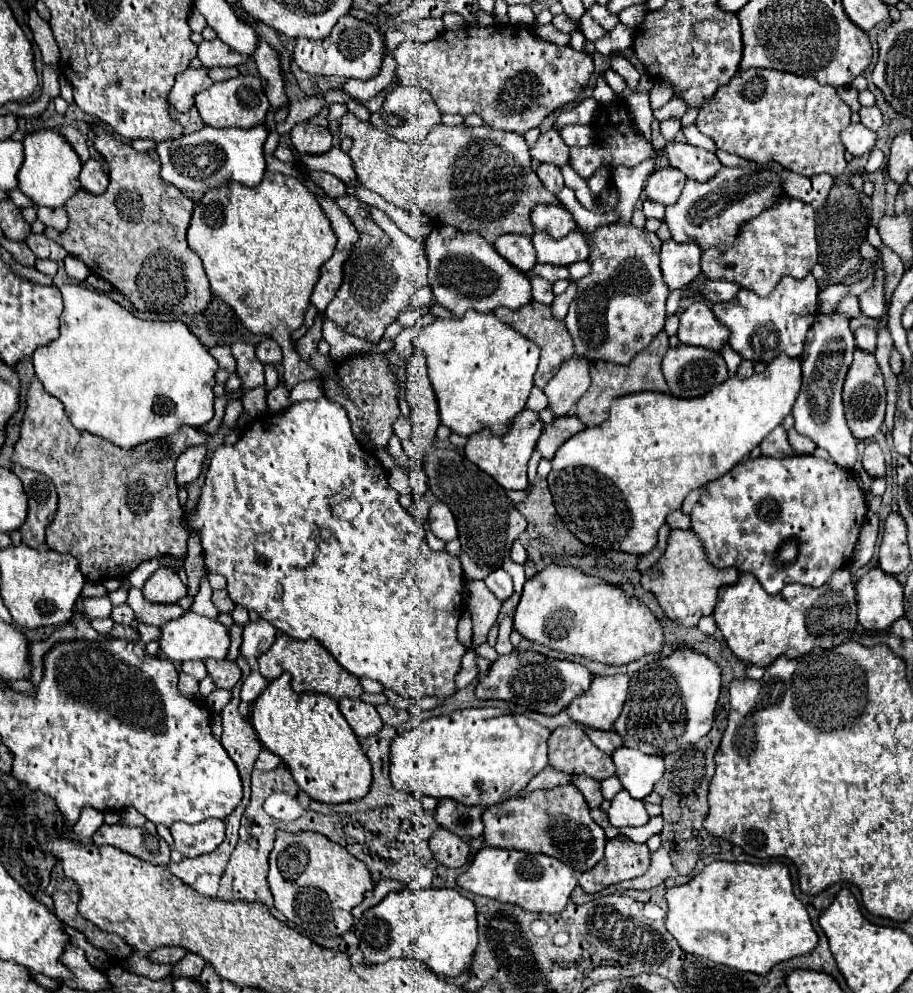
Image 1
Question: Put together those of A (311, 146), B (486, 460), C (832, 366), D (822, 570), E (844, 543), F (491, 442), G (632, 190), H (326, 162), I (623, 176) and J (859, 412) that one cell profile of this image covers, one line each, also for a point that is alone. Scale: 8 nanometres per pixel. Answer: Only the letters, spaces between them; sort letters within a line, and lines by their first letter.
A
B F
C
D E
G I
H
J

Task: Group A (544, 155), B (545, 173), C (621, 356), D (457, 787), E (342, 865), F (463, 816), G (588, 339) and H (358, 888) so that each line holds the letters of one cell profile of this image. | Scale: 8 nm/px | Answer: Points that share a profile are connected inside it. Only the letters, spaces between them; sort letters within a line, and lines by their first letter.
A
B
C G
D
E H
F

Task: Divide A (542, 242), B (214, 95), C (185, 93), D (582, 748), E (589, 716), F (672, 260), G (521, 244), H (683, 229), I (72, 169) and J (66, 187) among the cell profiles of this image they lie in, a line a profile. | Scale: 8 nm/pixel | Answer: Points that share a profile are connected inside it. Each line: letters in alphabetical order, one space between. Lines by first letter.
A
B
C
D
E
F
G
H
I J

